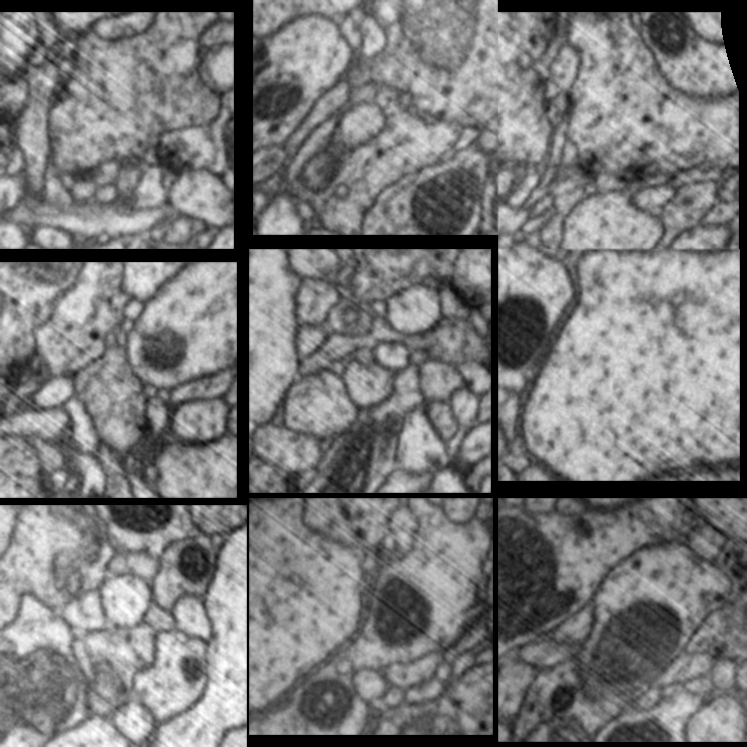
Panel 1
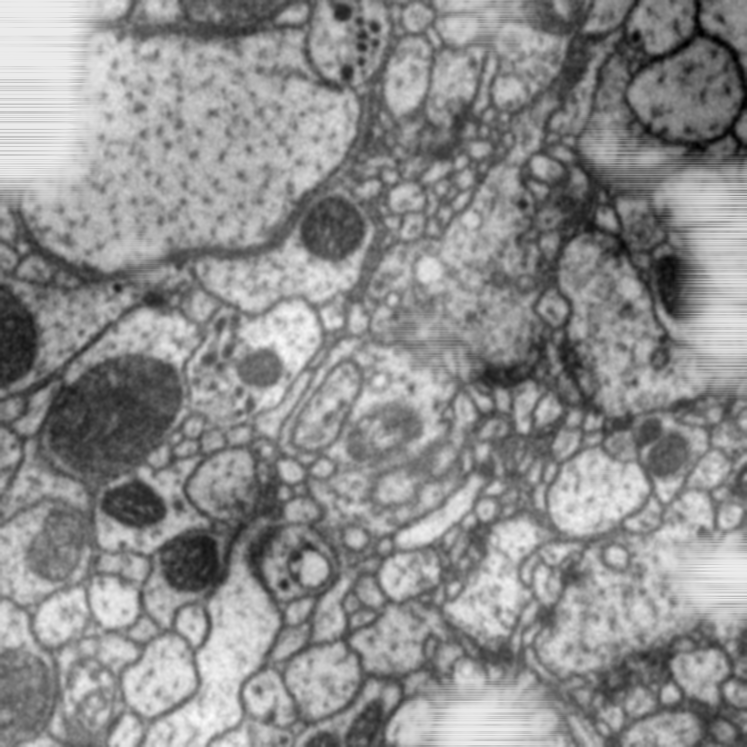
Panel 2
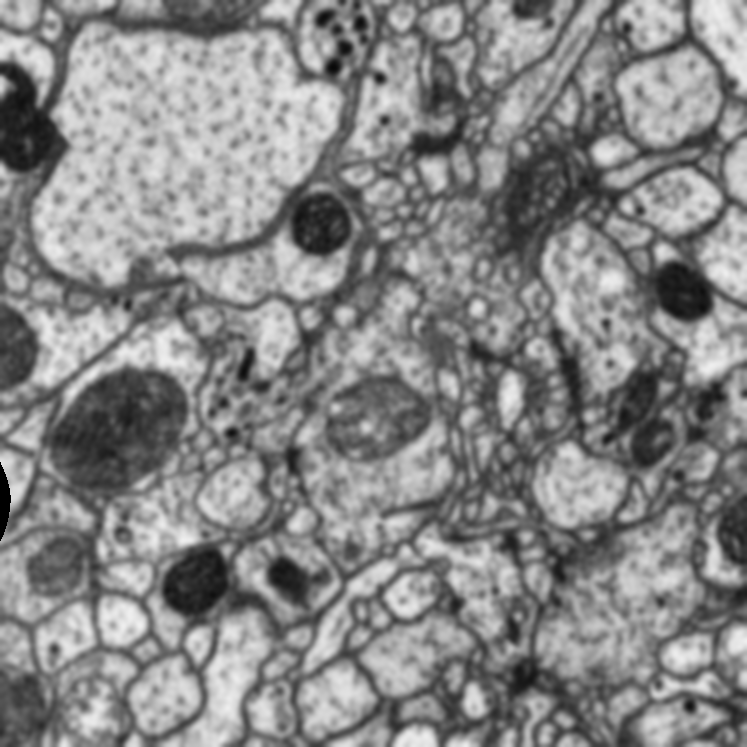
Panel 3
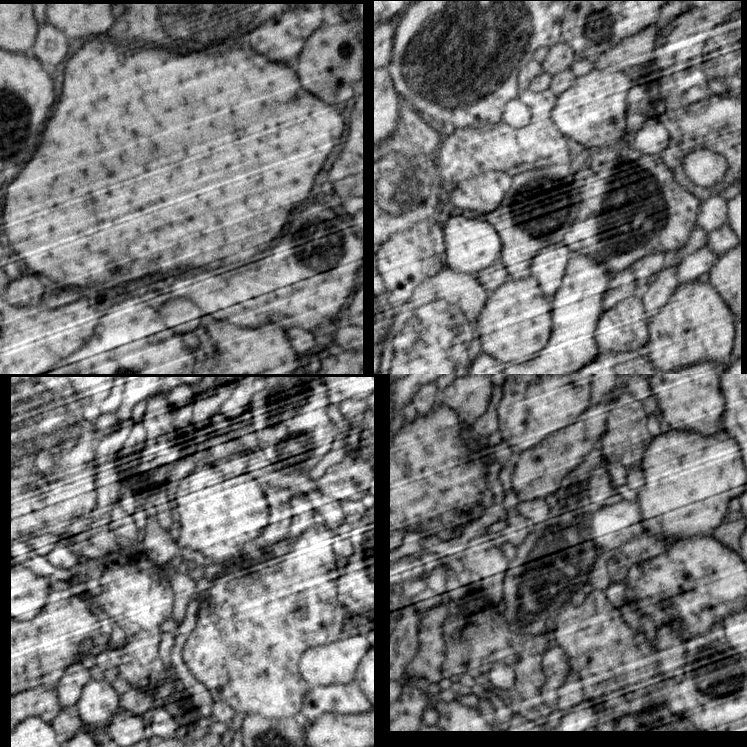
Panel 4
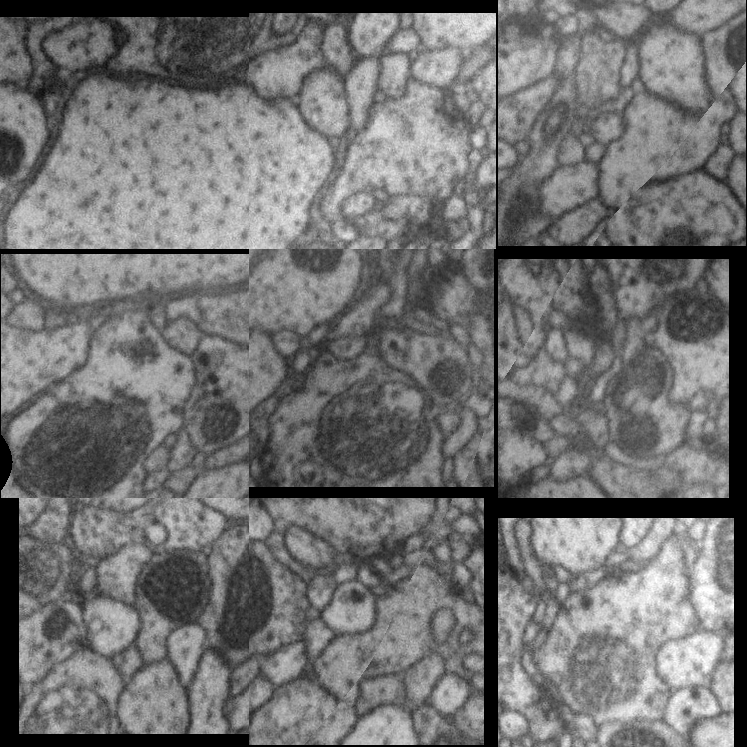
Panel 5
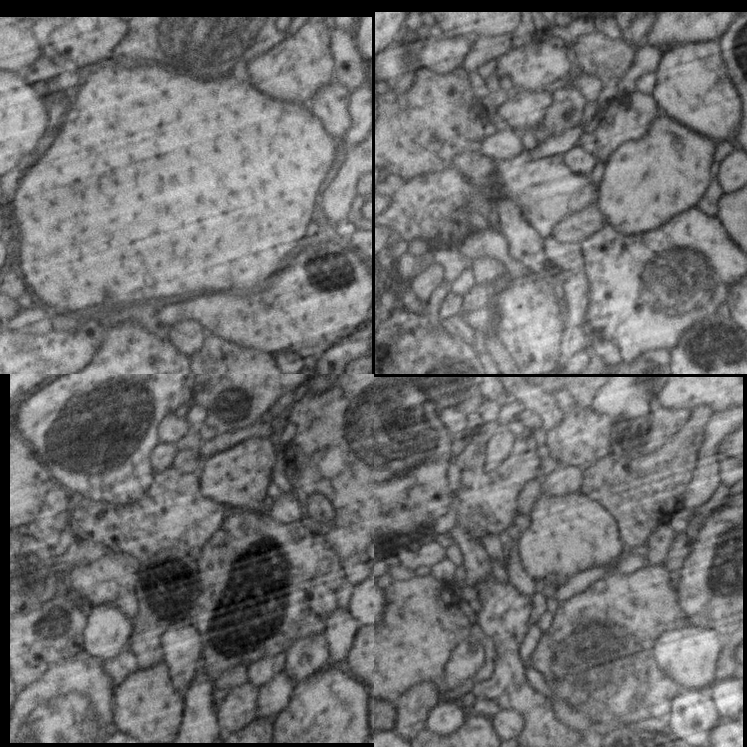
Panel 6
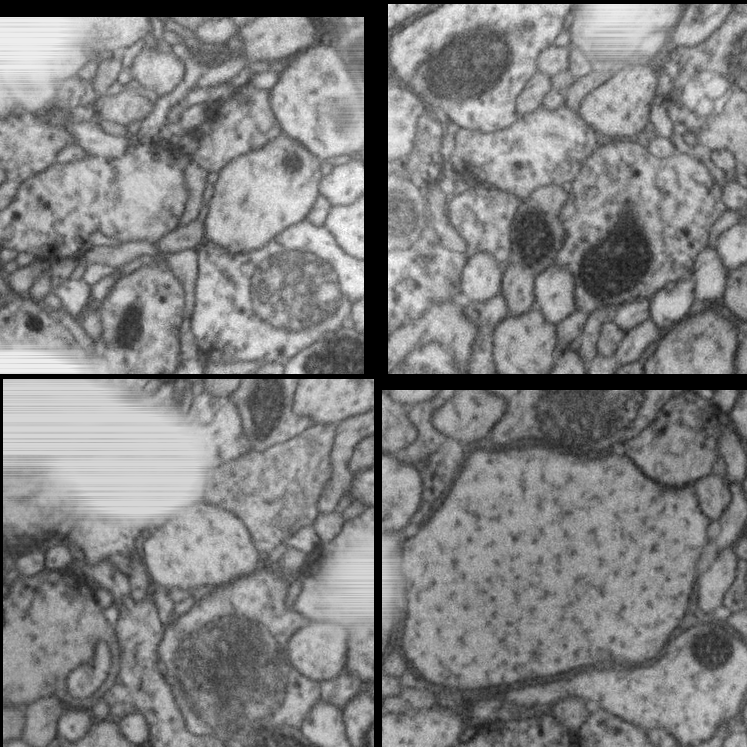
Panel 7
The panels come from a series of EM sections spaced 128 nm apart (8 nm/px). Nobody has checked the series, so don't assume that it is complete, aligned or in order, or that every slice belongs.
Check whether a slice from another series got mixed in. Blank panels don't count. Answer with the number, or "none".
none

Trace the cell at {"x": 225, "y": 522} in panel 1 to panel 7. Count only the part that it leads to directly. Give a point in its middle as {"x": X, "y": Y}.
{"x": 620, "y": 110}

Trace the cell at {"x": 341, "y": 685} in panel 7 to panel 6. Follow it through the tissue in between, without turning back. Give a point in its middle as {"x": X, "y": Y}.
{"x": 728, "y": 663}

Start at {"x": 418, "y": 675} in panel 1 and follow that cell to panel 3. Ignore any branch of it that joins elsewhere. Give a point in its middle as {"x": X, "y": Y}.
{"x": 389, "y": 192}

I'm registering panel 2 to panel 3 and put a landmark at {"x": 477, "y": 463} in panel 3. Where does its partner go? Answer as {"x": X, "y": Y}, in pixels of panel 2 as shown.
{"x": 488, "y": 474}

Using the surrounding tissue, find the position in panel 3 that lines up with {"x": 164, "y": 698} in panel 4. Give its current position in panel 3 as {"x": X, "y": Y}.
{"x": 538, "y": 706}

